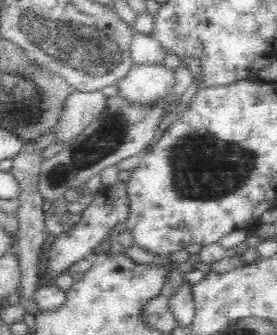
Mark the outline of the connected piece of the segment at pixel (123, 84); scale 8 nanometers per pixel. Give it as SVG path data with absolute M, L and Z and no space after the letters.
M163 62L156 64L134 64L128 71L128 74L117 83L118 94L132 101L140 101L144 105L146 103L153 103L155 100L164 98L172 92L172 88L176 86L174 74L174 70Z

